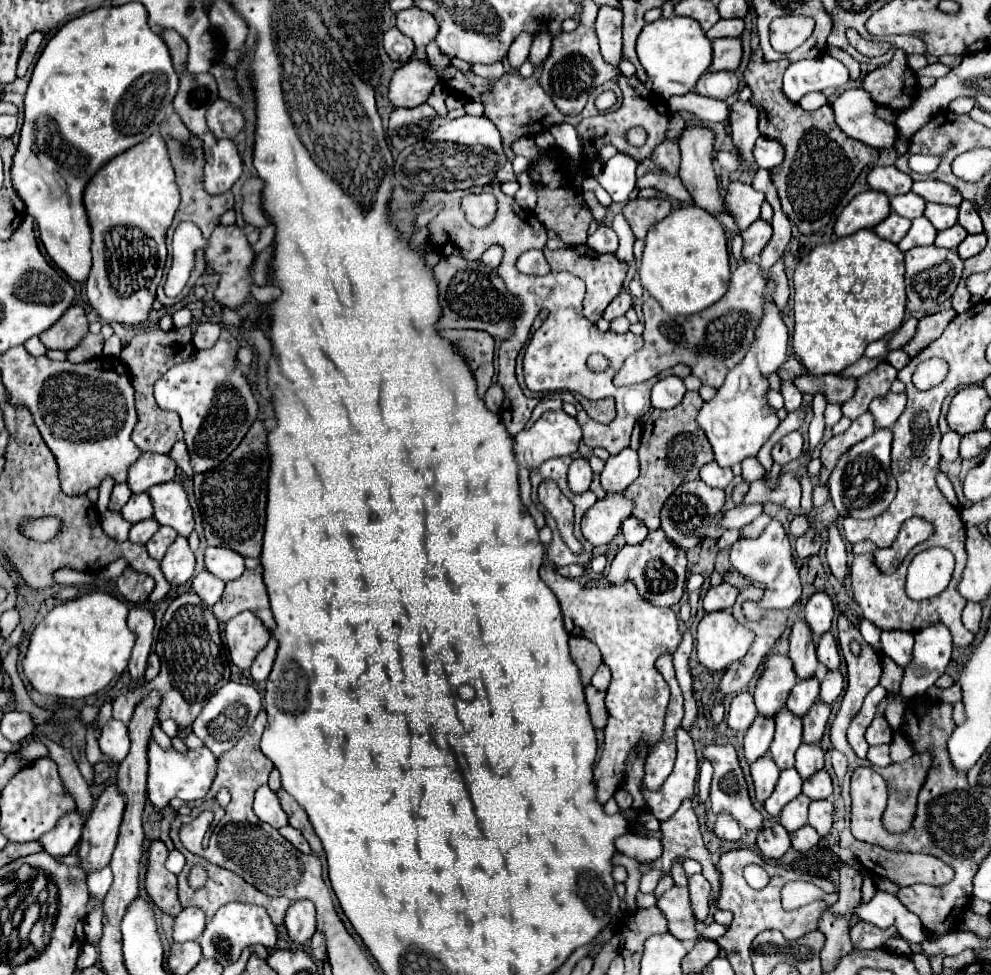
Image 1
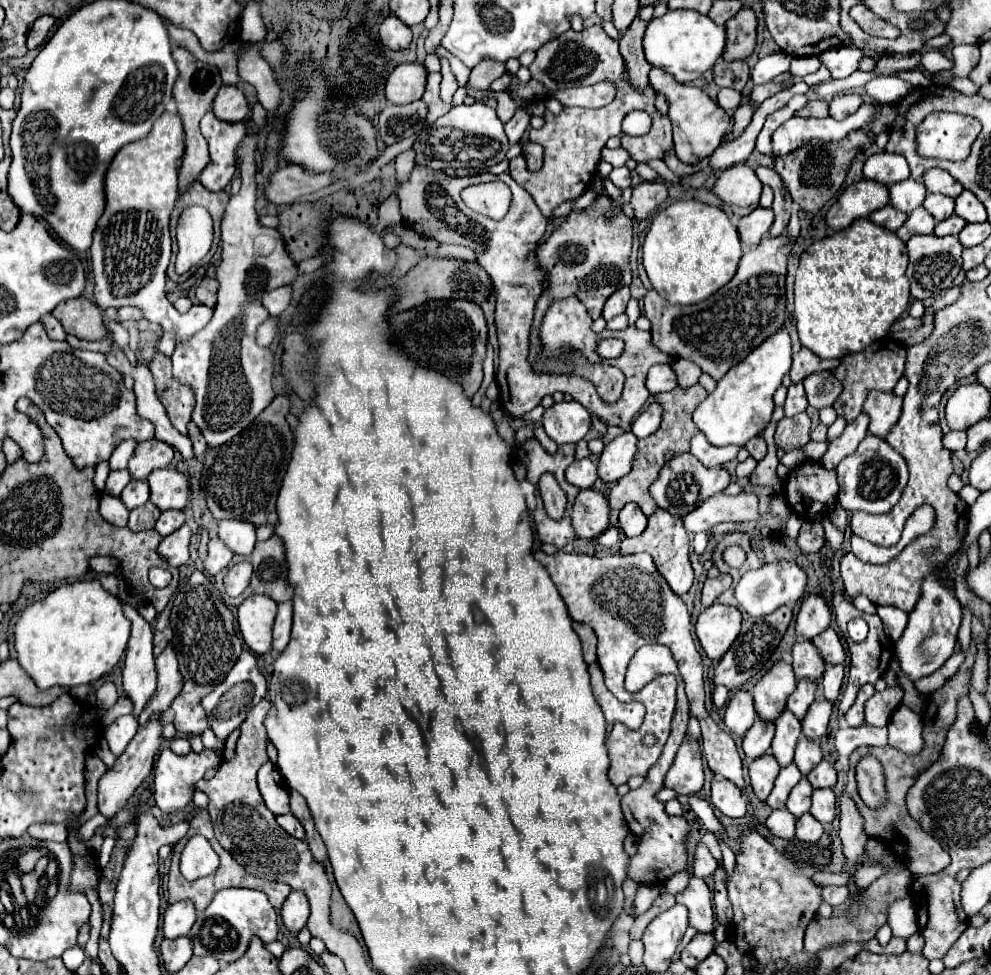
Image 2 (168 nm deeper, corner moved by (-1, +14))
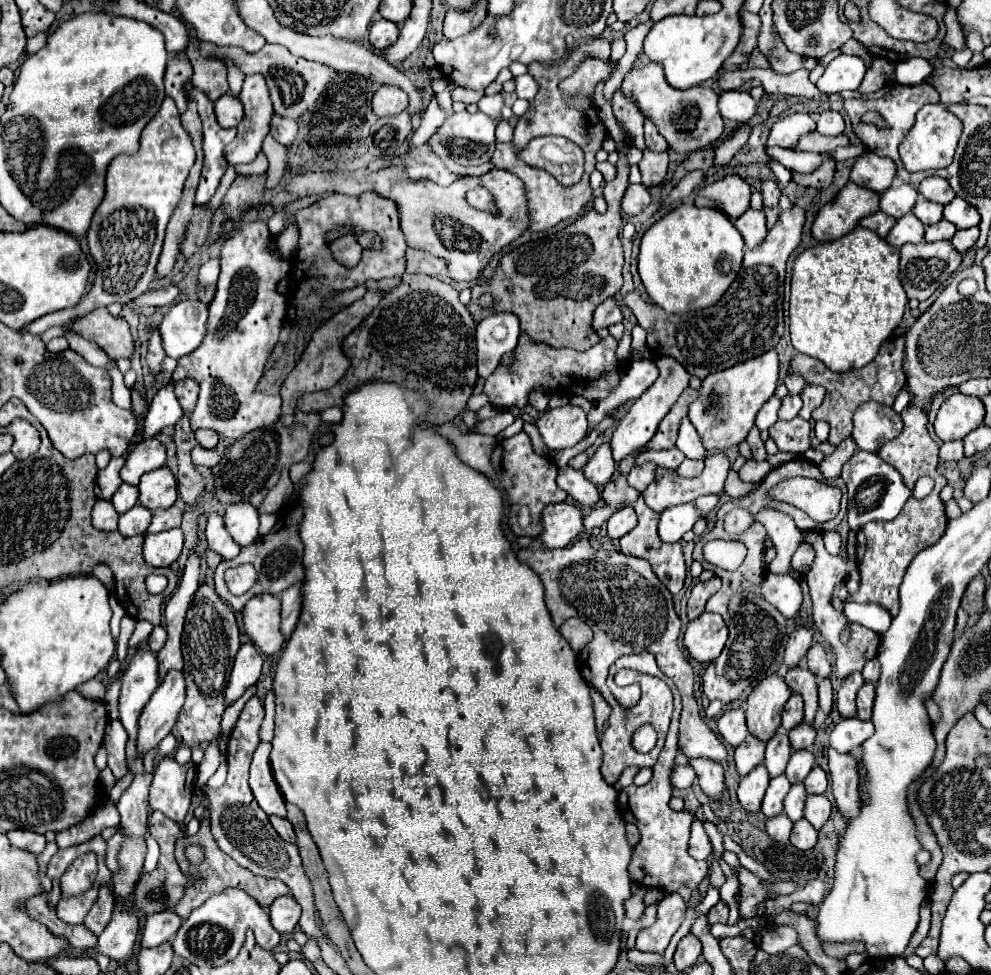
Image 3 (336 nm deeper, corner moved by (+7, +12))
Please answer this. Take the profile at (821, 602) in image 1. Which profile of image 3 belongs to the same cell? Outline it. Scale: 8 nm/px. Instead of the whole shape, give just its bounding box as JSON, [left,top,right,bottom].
[784,626,812,668]

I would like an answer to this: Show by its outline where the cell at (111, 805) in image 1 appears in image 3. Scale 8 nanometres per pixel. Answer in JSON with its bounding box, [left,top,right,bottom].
[140,670,186,752]

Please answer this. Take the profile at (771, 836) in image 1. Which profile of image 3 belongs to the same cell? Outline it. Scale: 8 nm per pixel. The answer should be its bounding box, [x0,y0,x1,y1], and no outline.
[766,814,792,844]

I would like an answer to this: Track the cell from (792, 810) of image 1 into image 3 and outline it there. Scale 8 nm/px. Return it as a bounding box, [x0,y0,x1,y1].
[784,784,806,822]

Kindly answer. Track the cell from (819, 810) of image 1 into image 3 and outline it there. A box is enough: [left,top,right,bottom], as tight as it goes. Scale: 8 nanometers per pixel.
[804,794,832,830]

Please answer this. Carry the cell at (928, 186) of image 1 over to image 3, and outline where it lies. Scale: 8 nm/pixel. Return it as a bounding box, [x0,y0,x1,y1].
[918,176,956,206]

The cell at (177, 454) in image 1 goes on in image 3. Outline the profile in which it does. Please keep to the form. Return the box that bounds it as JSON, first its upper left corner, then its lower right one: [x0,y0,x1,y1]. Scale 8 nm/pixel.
[196,430,220,448]

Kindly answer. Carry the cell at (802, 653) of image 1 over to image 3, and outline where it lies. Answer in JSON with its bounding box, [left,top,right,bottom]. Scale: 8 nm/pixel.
[786,666,818,724]

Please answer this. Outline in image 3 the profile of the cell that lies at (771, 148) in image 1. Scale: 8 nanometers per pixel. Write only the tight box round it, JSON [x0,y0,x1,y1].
[766,114,816,148]

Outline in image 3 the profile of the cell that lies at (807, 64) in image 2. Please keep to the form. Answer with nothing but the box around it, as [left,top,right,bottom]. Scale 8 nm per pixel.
[744,67,826,102]

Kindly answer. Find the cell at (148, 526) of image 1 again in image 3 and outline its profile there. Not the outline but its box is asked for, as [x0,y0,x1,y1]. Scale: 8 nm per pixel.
[118,504,152,536]

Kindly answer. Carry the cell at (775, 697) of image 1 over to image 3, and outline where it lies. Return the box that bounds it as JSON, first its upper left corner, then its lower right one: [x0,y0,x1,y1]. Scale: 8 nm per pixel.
[746,674,790,742]

